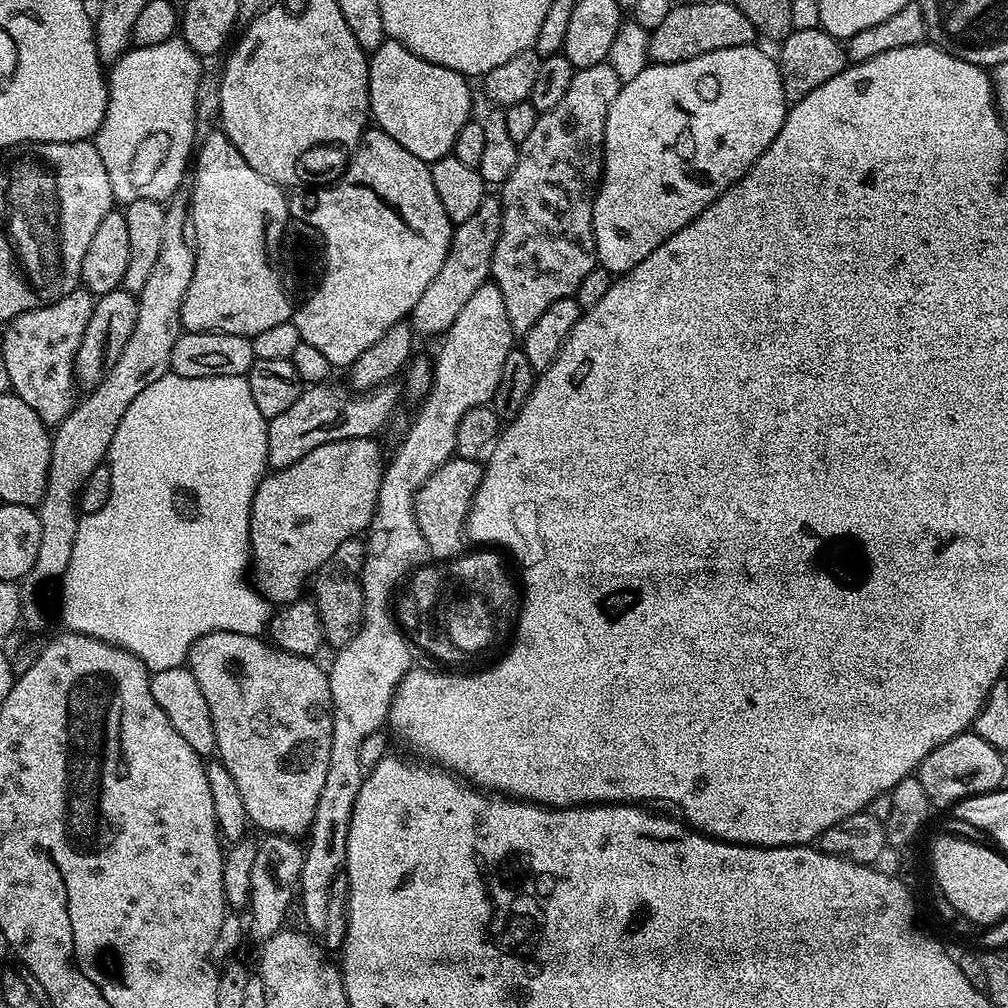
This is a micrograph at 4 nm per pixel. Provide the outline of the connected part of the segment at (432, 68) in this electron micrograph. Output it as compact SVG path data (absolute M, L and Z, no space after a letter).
M385 38L382 46L378 46L378 50L374 50L368 56L368 107L370 109L371 119L374 121L375 127L381 128L386 134L390 134L390 138L394 138L394 142L398 142L398 146L406 146L406 150L410 150L410 154L414 154L414 158L425 162L433 162L442 159L453 151L456 139L460 136L460 131L468 124L468 115L472 112L472 92L468 89L469 81L461 72L450 70L446 66L438 66L434 62L430 62L426 58L422 58L418 54L414 54L406 46L402 46L396 40Z

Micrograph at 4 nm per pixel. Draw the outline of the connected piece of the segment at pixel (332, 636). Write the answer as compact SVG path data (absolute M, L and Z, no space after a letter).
M353 538L342 542L330 558L326 558L310 581L311 599L316 605L320 620L324 624L324 644L339 650L354 638L364 620L364 595L362 594L362 566L364 565L364 540Z

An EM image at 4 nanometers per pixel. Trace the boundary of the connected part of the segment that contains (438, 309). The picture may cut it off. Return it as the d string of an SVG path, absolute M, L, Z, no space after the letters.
M485 195L483 202L478 206L478 210L467 218L455 225L452 241L448 247L446 254L446 262L442 262L442 270L438 270L438 274L434 274L434 282L430 282L430 286L426 286L426 291L422 293L422 298L418 298L418 306L414 306L410 317L410 327L413 333L424 336L436 336L448 331L449 326L454 322L454 318L458 318L458 313L462 310L462 306L466 306L468 301L474 294L474 290L478 290L478 286L489 283L490 273L492 271L492 259L494 258L494 246L498 242L498 234L502 226L502 210L500 209L500 201L495 195Z

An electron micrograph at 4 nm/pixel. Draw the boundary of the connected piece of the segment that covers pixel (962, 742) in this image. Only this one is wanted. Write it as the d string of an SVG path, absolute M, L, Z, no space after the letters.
M975 730L958 734L950 738L950 742L942 742L942 746L935 748L918 769L918 777L930 804L937 809L951 809L959 800L995 792L1006 769L1006 763L1000 756L1003 756L1001 749L990 746L986 738L978 738Z

